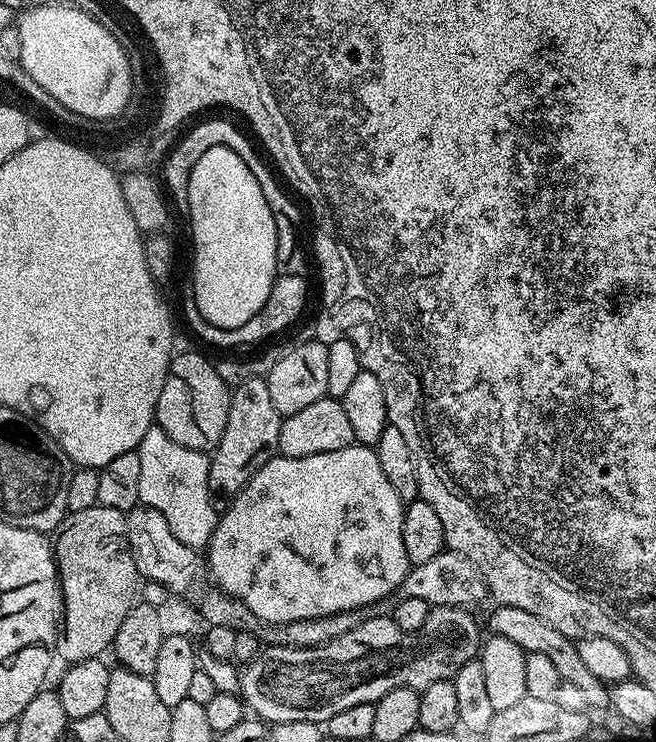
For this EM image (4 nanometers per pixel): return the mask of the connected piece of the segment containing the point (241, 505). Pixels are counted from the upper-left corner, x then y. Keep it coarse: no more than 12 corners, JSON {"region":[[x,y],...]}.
{"region":[[375,447],[277,454],[207,575],[265,622],[367,609],[410,565]]}

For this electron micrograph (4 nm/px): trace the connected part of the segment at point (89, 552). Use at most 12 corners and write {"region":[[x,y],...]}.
{"region":[[69,512],[54,536],[55,655],[103,657],[138,600],[126,515]]}

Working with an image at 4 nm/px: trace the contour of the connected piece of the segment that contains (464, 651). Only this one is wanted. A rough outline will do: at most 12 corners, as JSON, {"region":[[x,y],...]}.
{"region":[[467,607],[417,632],[387,615],[317,648],[261,647],[249,713],[323,725],[477,659]]}

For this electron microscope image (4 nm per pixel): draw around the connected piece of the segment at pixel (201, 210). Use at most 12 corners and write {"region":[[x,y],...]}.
{"region":[[236,156],[193,173],[190,295],[240,327],[278,275],[274,216]]}

